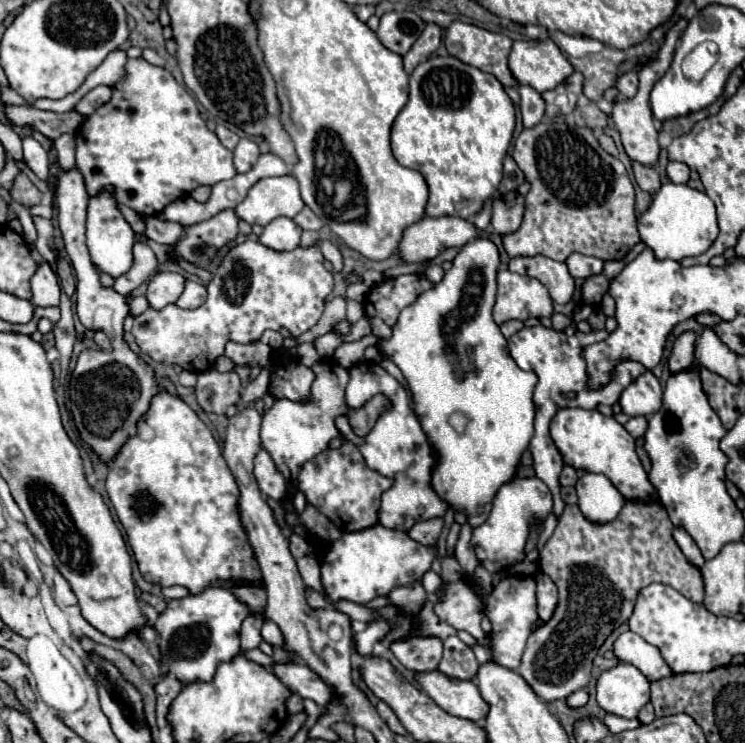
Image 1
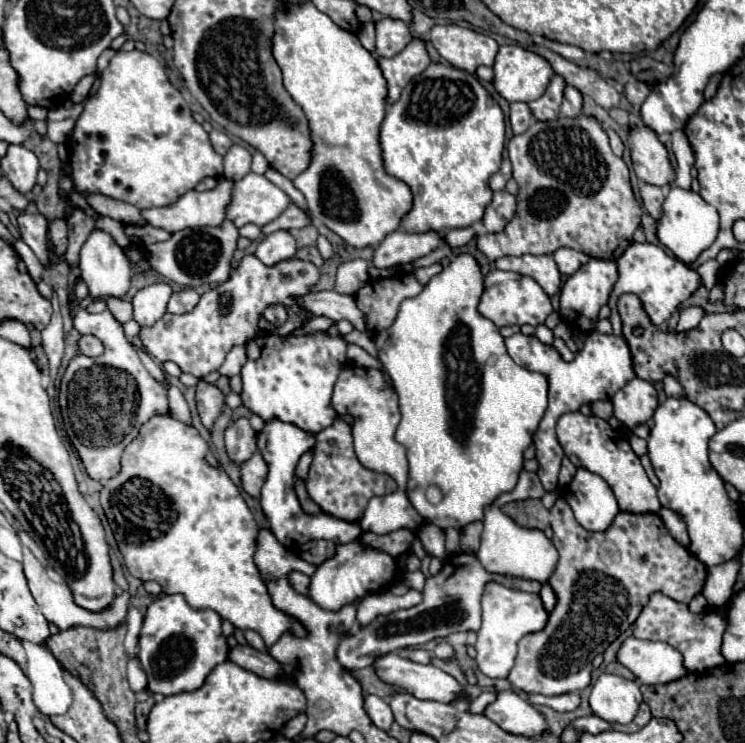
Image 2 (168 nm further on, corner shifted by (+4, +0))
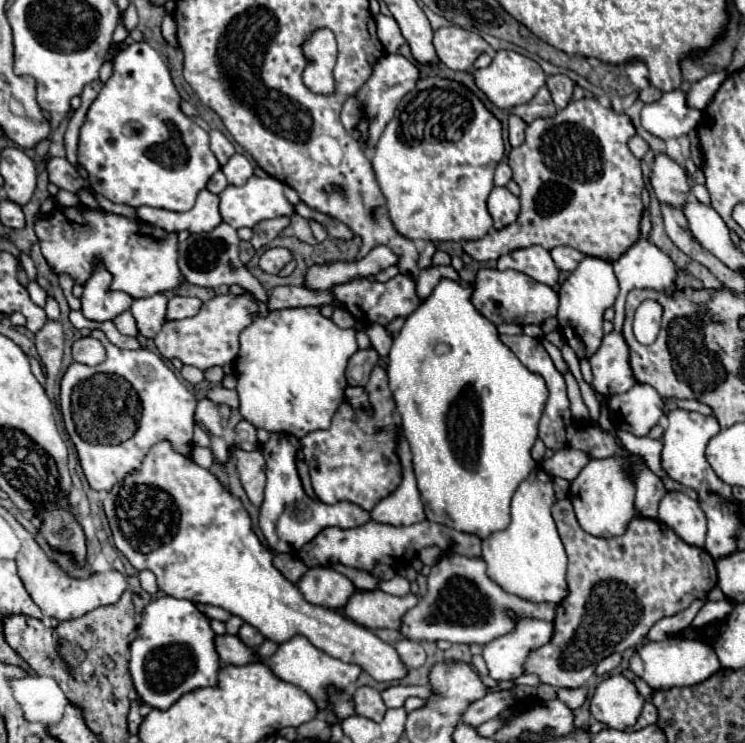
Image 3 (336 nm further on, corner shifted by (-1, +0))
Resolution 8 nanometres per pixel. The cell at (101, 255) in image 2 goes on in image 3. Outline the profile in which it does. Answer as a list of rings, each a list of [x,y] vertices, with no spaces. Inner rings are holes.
[[[96,263],[82,295],[82,313],[86,319],[108,321],[130,309],[134,299],[124,291],[112,291],[110,283],[112,275],[108,269],[104,269],[102,263]]]

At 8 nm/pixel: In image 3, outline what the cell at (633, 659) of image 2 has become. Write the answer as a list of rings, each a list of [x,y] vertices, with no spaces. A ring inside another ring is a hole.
[[[670,637],[664,641],[648,641],[638,647],[630,659],[630,669],[642,677],[652,689],[666,691],[672,687],[696,685],[720,669],[720,661],[710,645],[704,641],[690,641],[684,637]]]

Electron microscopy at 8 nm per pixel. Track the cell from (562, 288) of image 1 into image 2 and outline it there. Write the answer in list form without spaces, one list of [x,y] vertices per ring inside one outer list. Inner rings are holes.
[[[521,255],[521,257],[501,257],[495,261],[497,269],[515,271],[535,279],[541,289],[551,297],[561,289],[561,273],[551,255]]]

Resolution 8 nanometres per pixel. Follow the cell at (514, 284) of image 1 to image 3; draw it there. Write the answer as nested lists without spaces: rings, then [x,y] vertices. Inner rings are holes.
[[[480,269],[474,281],[474,307],[490,319],[494,325],[500,323],[518,323],[518,325],[540,325],[548,317],[554,317],[558,311],[558,295],[552,287],[532,281],[528,275],[518,271],[498,271],[498,269]]]

